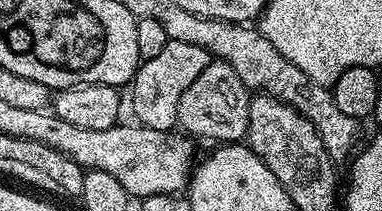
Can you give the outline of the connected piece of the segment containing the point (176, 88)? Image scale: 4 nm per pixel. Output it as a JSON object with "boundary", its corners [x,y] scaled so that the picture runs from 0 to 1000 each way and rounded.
{"boundary":[[[440,194],[421,246],[390,289],[369,284],[356,360],[340,389],[346,422],[346,536],[359,578],[382,611],[437,630],[463,607],[466,488],[476,469],[476,431],[529,355],[545,313],[550,256],[508,204]]]}

